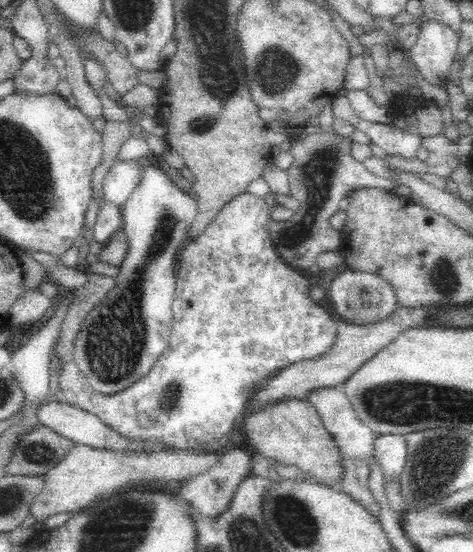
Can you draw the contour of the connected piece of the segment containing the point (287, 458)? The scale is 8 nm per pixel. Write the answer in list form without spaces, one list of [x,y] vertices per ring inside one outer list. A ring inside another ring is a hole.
[[[285,398],[275,405],[256,409],[247,414],[241,427],[251,452],[259,452],[270,461],[296,466],[315,482],[338,487],[343,478],[342,451],[308,400]]]

